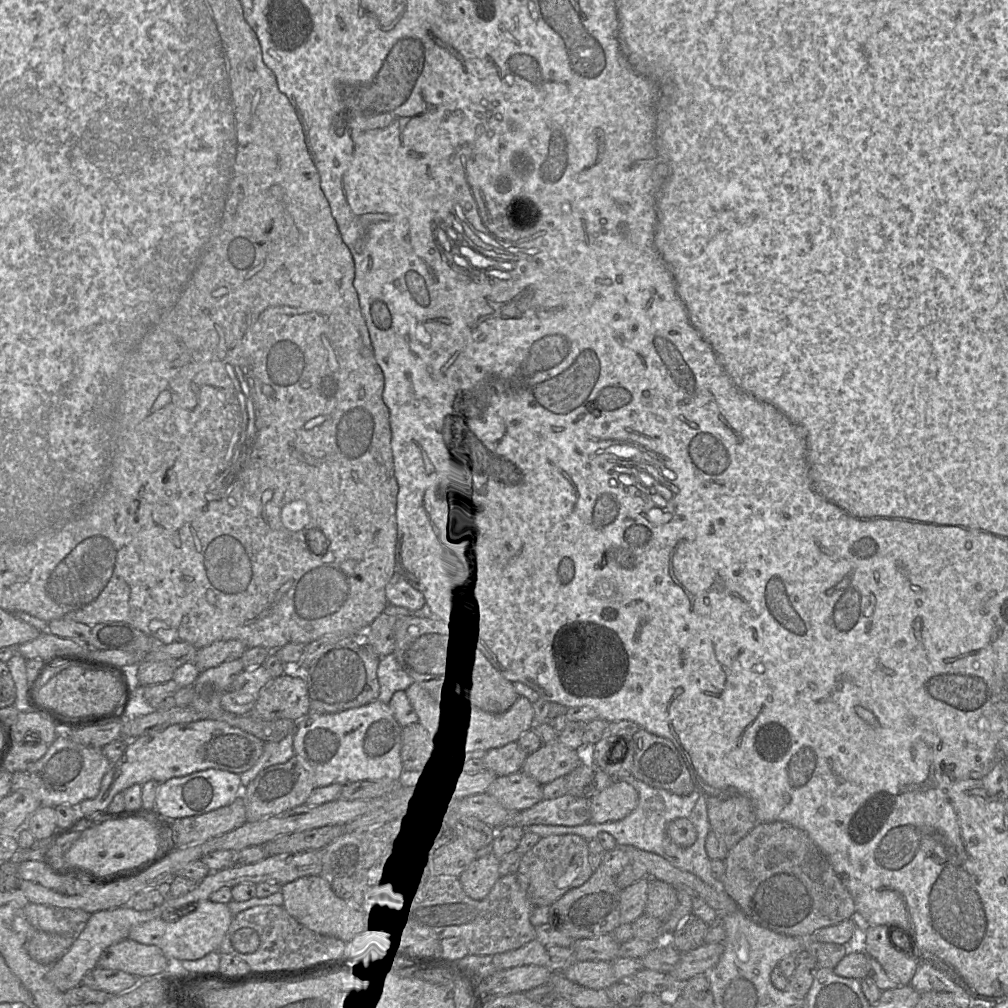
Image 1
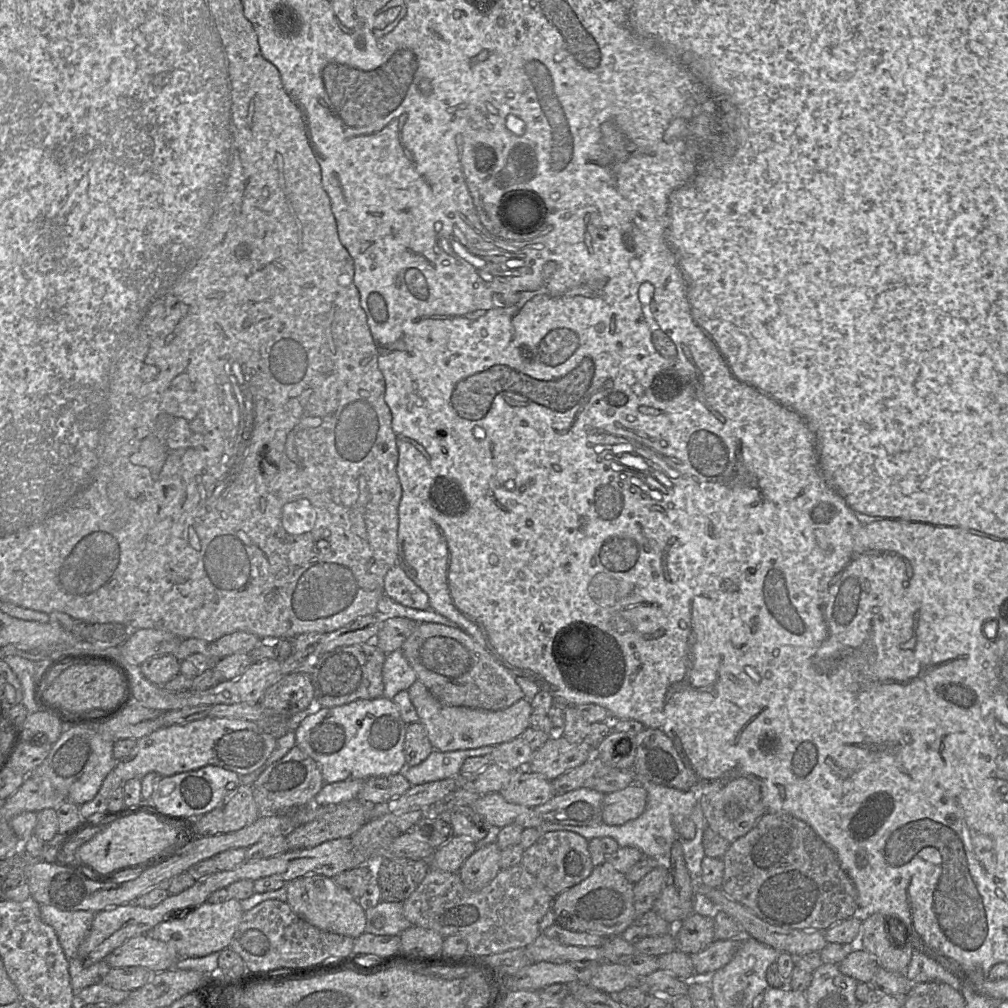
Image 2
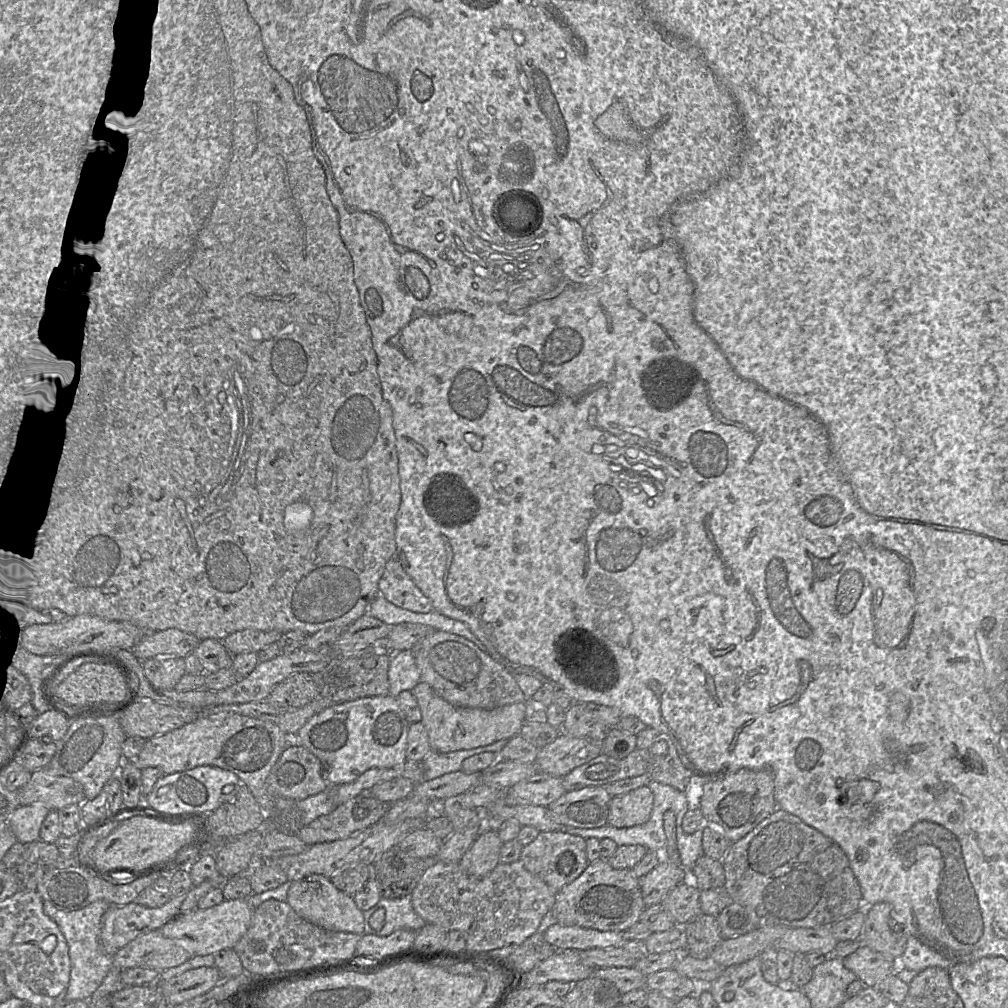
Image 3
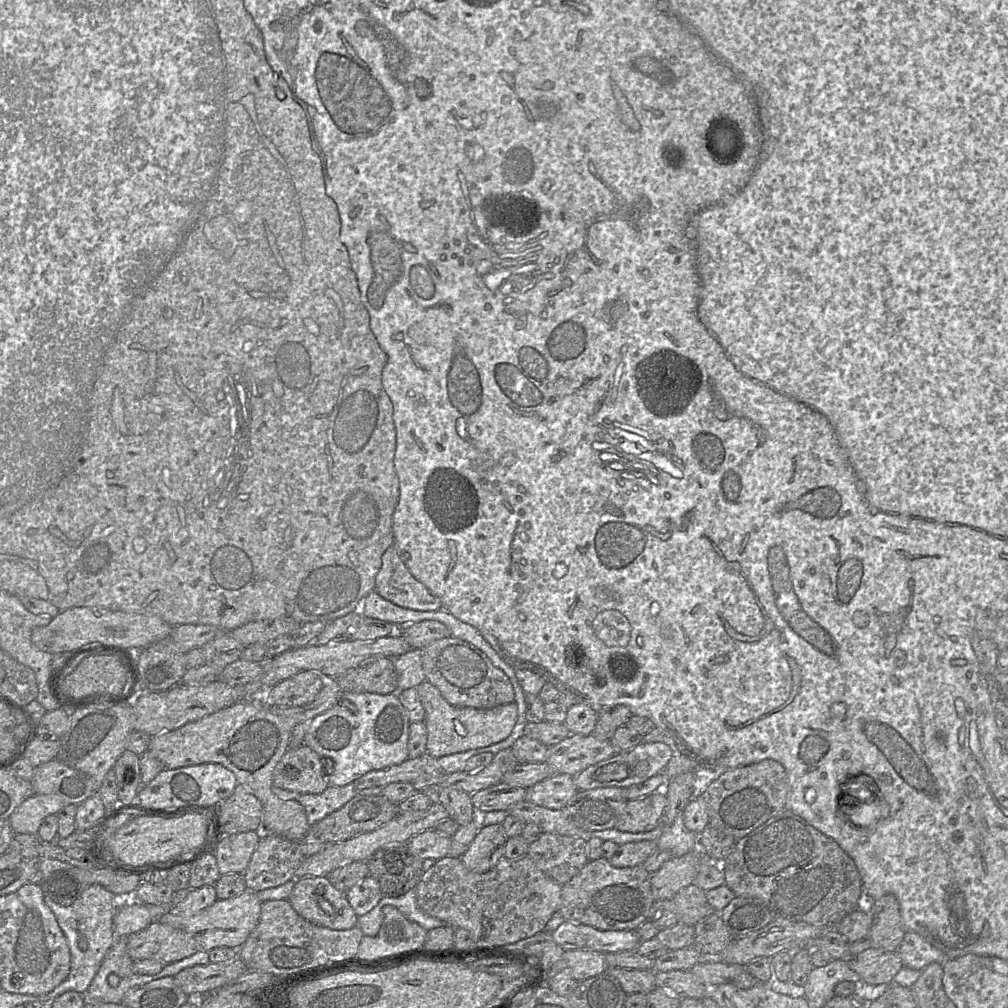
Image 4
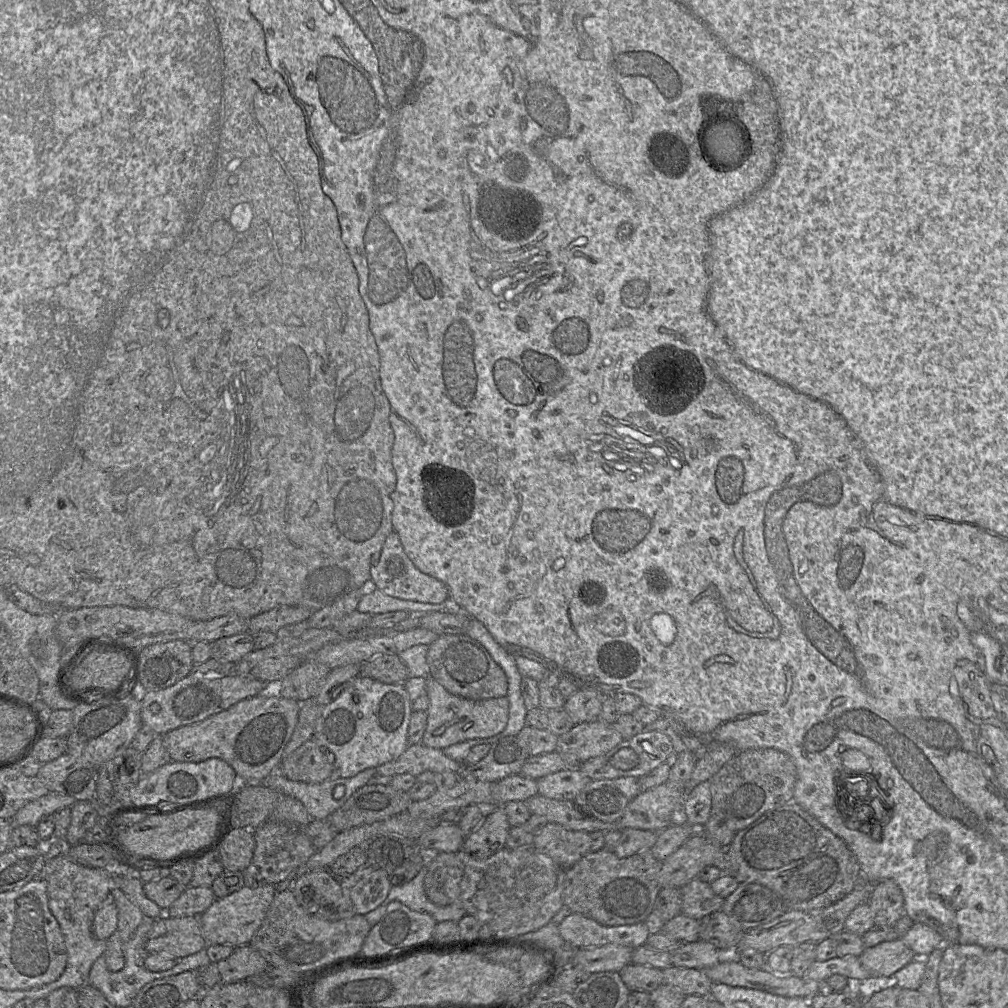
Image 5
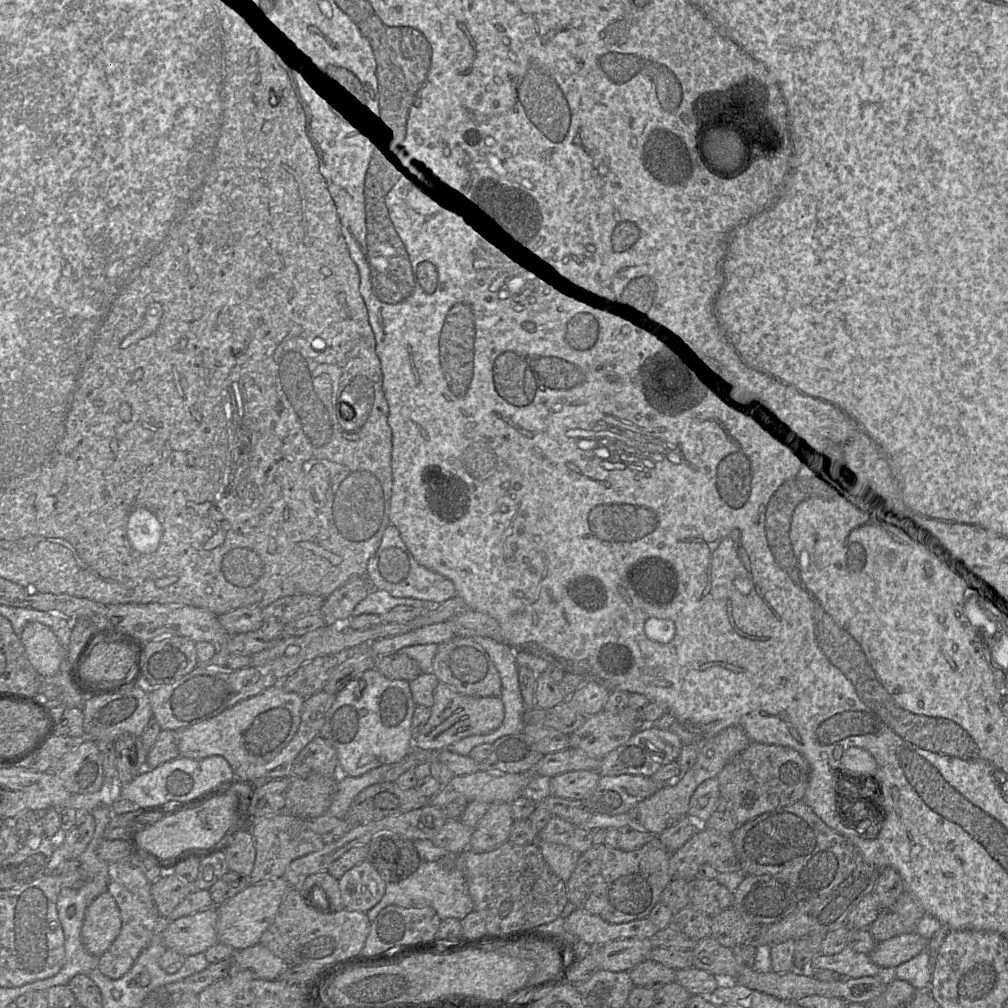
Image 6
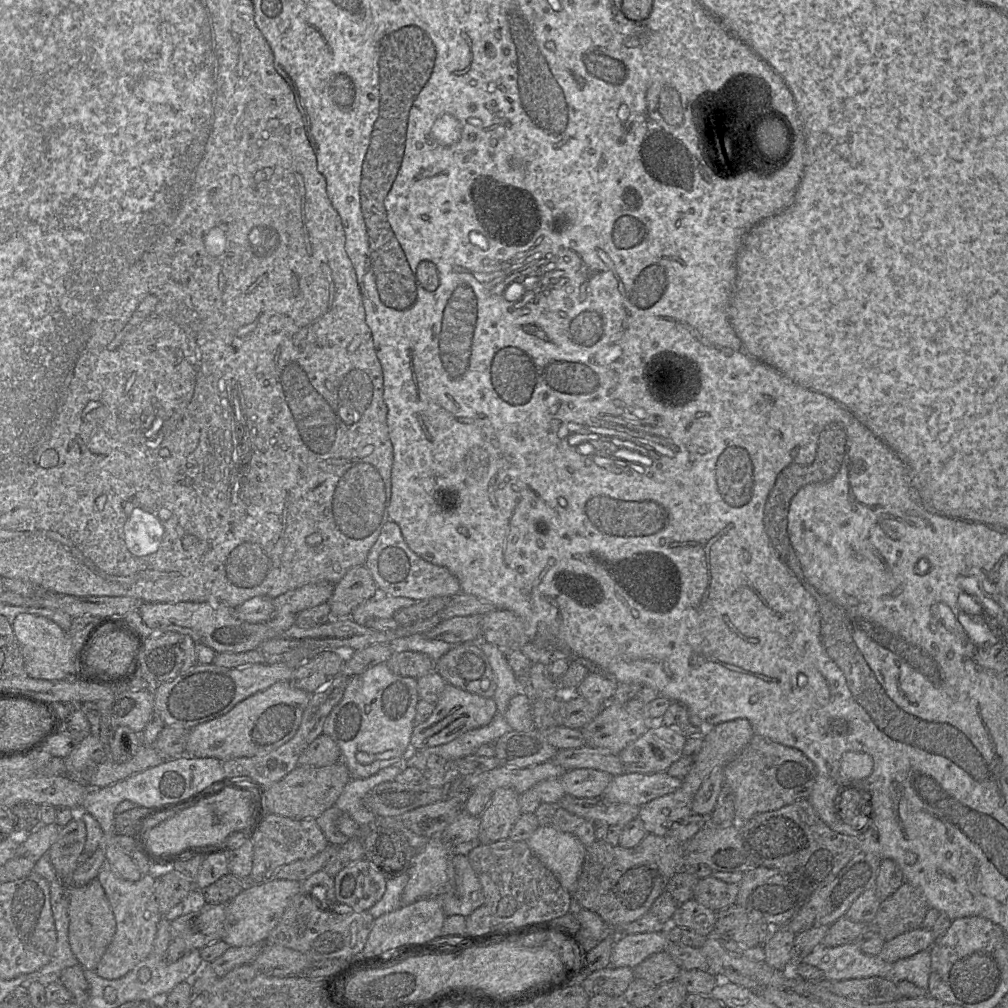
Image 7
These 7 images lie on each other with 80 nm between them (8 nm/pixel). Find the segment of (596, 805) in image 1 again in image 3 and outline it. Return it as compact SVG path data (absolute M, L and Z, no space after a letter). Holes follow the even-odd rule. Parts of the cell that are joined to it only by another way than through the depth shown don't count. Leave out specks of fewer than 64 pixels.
M647 786L612 797L608 824L617 828L644 824L651 816L653 804L654 794Z

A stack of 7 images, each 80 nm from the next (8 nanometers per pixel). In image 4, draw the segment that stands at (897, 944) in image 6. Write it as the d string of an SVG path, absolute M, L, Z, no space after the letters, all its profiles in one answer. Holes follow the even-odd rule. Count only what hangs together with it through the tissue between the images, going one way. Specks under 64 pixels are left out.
M870 947L848 958L849 966L860 979L869 984L891 984L897 972L904 966L898 953Z

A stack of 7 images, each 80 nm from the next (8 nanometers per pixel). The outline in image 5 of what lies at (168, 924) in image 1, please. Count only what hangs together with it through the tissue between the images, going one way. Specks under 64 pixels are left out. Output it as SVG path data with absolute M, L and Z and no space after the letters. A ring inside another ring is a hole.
M264 884L258 887L245 885L226 897L215 899L209 908L199 916L206 946L230 945L236 948L248 945L265 919L276 892L273 884Z

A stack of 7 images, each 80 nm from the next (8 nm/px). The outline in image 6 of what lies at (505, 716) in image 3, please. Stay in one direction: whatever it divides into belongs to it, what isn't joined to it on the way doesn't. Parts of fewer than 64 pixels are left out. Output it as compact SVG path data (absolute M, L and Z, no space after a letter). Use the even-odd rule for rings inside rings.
M439 682L433 692L433 698L430 717L424 728L414 737L414 748L442 750L463 738L489 734L499 728L504 720L505 709L500 697L471 697Z

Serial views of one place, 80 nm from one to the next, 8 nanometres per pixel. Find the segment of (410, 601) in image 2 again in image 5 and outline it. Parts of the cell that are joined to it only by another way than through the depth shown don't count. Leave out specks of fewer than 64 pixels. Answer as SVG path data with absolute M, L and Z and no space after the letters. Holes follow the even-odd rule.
M395 531L387 537L379 561L371 568L370 573L371 587L388 596L430 604L443 604L450 600L447 586L438 579L421 572L409 559Z

